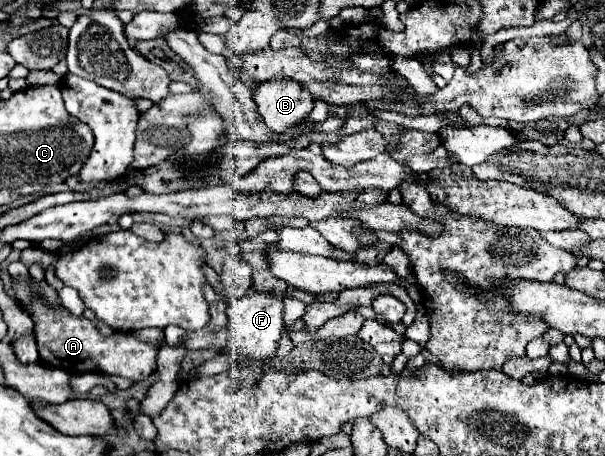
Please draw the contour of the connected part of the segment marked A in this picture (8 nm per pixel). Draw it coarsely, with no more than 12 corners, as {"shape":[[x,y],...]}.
{"shape":[[28,276],[44,366],[140,382],[160,346],[134,332],[104,336],[70,314],[58,290]]}

